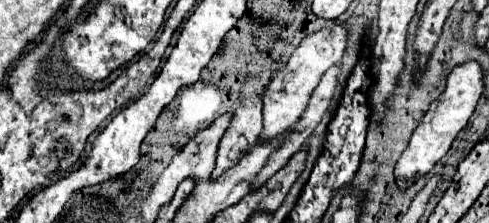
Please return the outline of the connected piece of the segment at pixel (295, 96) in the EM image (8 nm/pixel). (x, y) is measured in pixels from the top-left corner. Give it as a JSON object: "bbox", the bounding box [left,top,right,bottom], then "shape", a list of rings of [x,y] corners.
{"bbox":[258,24,346,142],"shape":[[[330,24],[328,28],[314,32],[302,40],[302,44],[290,56],[288,64],[282,70],[278,70],[278,74],[272,78],[270,86],[264,92],[264,108],[262,108],[264,120],[262,120],[262,136],[258,138],[258,142],[262,142],[262,138],[276,138],[278,134],[282,134],[282,130],[288,130],[298,122],[298,118],[308,106],[314,86],[318,86],[322,74],[330,66],[340,62],[344,50],[346,50],[346,28],[342,24]]]}

